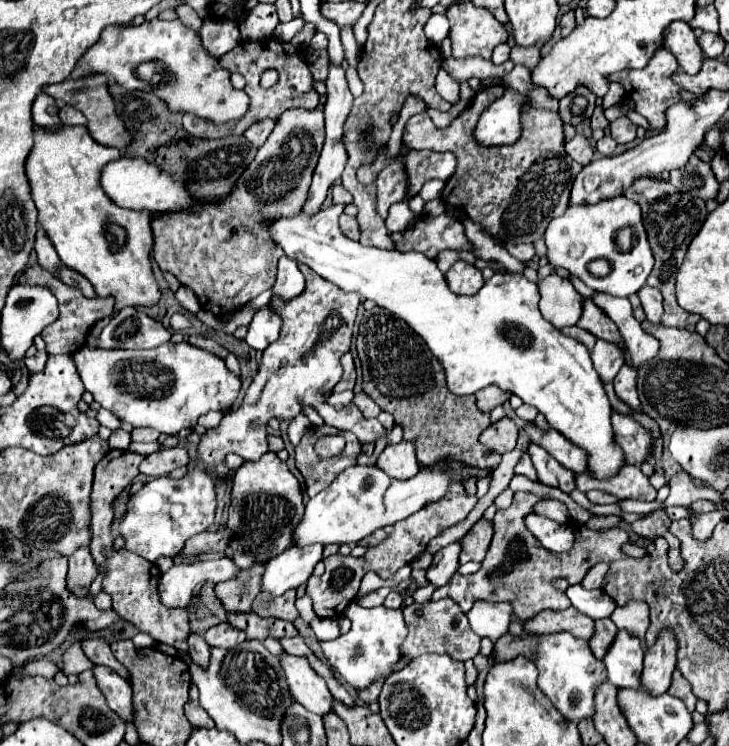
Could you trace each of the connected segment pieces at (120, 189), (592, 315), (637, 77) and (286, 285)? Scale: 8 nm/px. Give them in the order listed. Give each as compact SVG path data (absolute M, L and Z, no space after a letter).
M121 158L117 162L109 162L105 166L101 184L105 188L105 194L117 202L121 208L131 208L131 210L149 210L149 212L173 212L173 210L187 210L197 206L195 200L191 200L189 192L185 190L183 182L175 182L167 172L161 172L155 164L143 162L143 160L133 160L133 158Z
M591 298L583 300L583 314L581 314L577 326L583 328L583 330L589 330L597 338L617 340L623 346L623 340L619 336L617 324L599 306L595 306L595 302Z
M661 46L661 48L651 56L651 60L647 62L645 68L641 68L641 70L615 72L615 74L609 76L609 80L623 84L623 88L627 90L627 94L635 100L637 112L649 122L651 130L659 132L659 130L665 126L665 108L669 108L671 104L679 102L679 90L681 90L681 86L673 84L673 80L671 80L671 74L677 72L677 70L679 70L679 64L677 64L675 56L673 56L667 48Z
M283 254L279 258L279 272L277 272L277 282L273 286L273 296L289 302L295 296L299 296L303 288L305 288L305 278L297 268L297 260Z

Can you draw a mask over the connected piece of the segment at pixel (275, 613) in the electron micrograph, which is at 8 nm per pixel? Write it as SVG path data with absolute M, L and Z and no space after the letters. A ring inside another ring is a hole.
M289 590L281 596L261 592L253 602L253 612L257 612L259 616L273 616L273 618L293 622L299 616L295 608L295 590Z

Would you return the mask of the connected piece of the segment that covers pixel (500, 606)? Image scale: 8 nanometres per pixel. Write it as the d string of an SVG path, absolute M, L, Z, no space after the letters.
M475 600L475 606L467 612L471 630L477 636L487 636L493 642L507 634L509 622L511 622L511 604L509 602L487 602L487 600Z

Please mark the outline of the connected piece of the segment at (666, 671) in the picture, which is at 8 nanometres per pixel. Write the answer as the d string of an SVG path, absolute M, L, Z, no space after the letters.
M665 630L659 634L653 648L645 652L645 666L641 674L641 690L651 696L661 696L671 686L671 674L675 670L675 636Z

